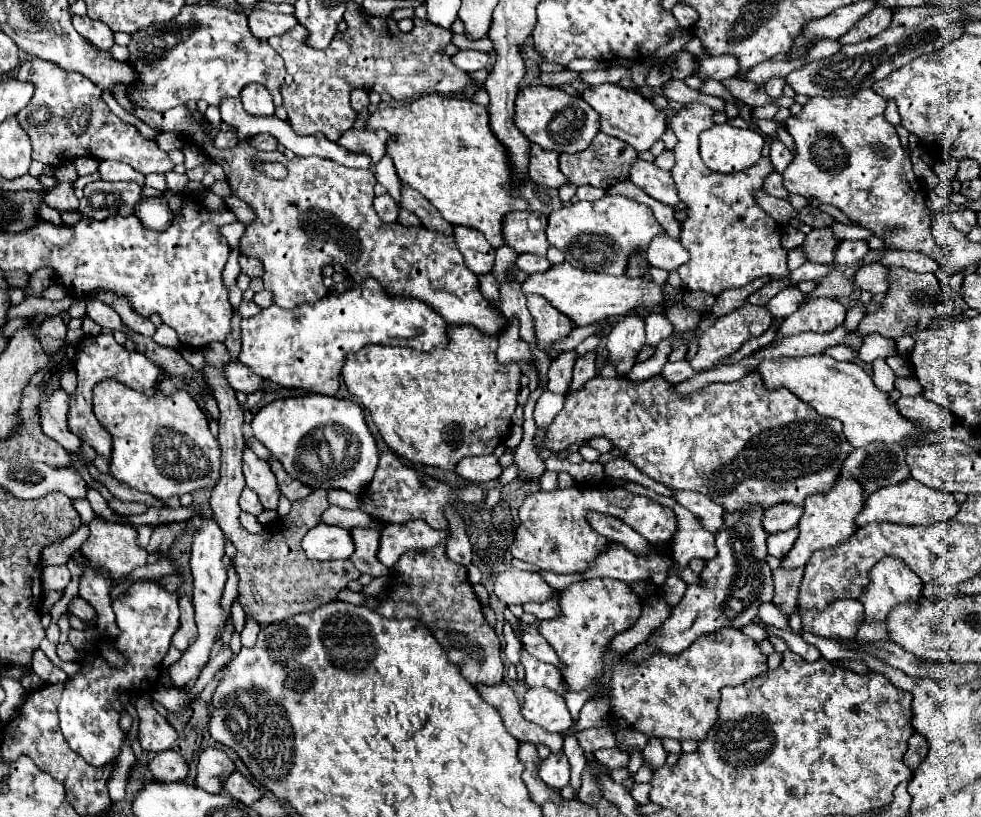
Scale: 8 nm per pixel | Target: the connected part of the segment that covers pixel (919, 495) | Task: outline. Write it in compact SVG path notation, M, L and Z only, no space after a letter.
M907 479L903 483L891 485L891 487L883 487L875 493L871 493L865 501L863 511L857 515L857 527L869 525L869 523L897 523L897 525L931 525L931 523L941 523L951 519L955 513L959 511L959 505L955 501L955 497L947 491L937 491L931 489L915 479Z

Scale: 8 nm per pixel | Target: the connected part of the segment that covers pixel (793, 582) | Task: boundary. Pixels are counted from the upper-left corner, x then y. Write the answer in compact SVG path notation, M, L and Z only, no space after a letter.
M805 567L799 569L775 569L773 571L773 581L775 581L775 597L773 603L781 609L781 613L791 615L797 609L797 591L799 591L799 583L803 579L803 571Z

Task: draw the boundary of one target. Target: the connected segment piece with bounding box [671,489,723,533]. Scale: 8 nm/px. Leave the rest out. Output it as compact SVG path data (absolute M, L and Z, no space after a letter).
M671 489L673 497L679 505L687 507L695 517L699 517L701 525L705 529L709 529L711 533L717 533L717 529L723 523L723 507L719 503L715 503L711 497L703 495L703 493L695 493L689 489Z

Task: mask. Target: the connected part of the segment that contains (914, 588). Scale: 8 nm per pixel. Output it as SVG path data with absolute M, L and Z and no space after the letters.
M885 557L879 561L879 565L875 565L871 569L871 585L865 589L865 593L861 595L861 603L865 607L865 621L859 627L857 633L857 643L861 645L871 645L871 643L879 643L879 641L891 641L889 633L887 633L887 613L901 603L919 603L923 599L923 581L919 581L919 577L899 559L893 557Z

